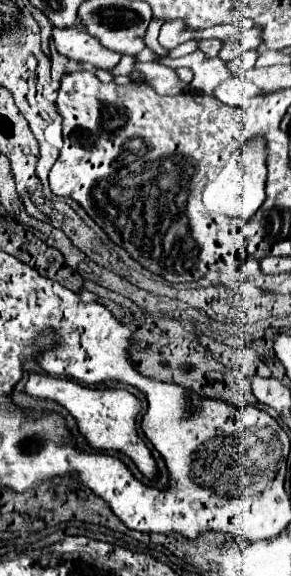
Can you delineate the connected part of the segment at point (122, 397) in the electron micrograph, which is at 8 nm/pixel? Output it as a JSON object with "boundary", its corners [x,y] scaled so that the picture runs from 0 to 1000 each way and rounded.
{"boundary":[[[103,646],[82,681],[110,691],[179,694],[179,698],[220,705],[234,712],[234,719],[261,729],[261,743],[296,760],[302,774],[316,774],[330,781],[405,781],[467,806],[467,813],[495,823],[495,830],[509,830],[509,833],[543,830],[543,813],[522,795],[522,785],[509,781],[502,767],[474,757],[474,747],[467,747],[467,722],[488,712],[488,698],[440,677],[426,677],[426,674],[316,674],[316,670],[268,667],[254,660]]]}

